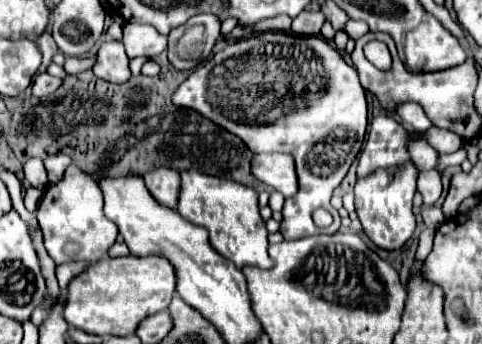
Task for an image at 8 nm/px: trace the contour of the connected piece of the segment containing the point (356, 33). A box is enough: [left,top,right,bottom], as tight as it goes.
[344,19,368,39]

